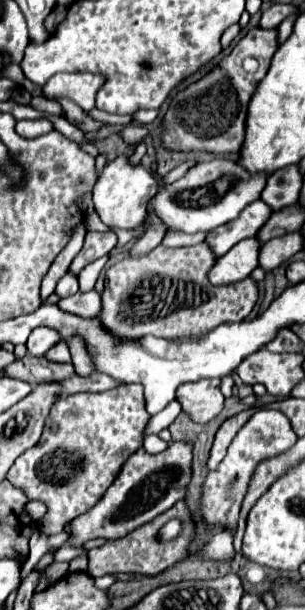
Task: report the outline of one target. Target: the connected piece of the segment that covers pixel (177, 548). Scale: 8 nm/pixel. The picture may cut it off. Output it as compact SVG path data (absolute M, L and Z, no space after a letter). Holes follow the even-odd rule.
M177 501L169 511L161 513L159 517L155 517L155 521L149 521L147 525L141 525L139 529L131 531L129 535L125 535L121 539L109 539L103 547L97 547L97 549L87 551L87 557L89 557L89 573L91 575L107 575L107 573L125 571L125 573L157 575L157 573L165 571L167 567L173 567L175 563L183 561L187 557L187 553L189 553L189 543L191 543L191 523L189 523L189 517L191 517L191 513L189 513L187 505L183 501ZM173 517L179 517L179 519L185 521L183 535L179 535L175 541L169 541L169 543L157 541L159 527L163 527Z

